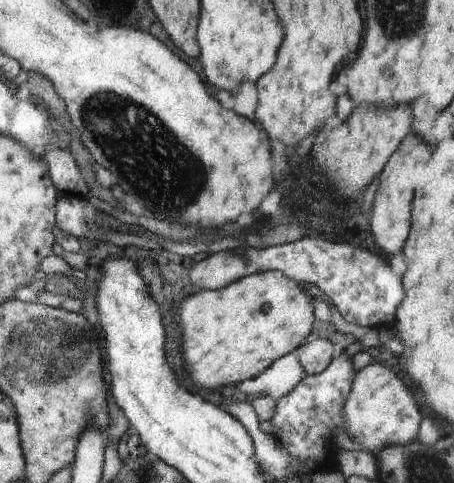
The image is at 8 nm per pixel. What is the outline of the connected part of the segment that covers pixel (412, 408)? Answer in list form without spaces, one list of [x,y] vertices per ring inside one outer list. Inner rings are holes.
[[[372,362],[356,374],[351,396],[345,405],[348,420],[346,434],[358,442],[362,451],[377,454],[388,446],[403,446],[412,442],[418,434],[418,424],[422,420],[420,410],[404,386],[404,382],[393,370]]]

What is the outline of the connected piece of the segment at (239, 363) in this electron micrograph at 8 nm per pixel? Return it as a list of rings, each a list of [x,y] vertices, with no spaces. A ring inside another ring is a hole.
[[[262,271],[226,288],[200,289],[180,302],[182,354],[190,382],[204,390],[256,378],[272,360],[292,352],[314,328],[313,303],[283,271]]]

